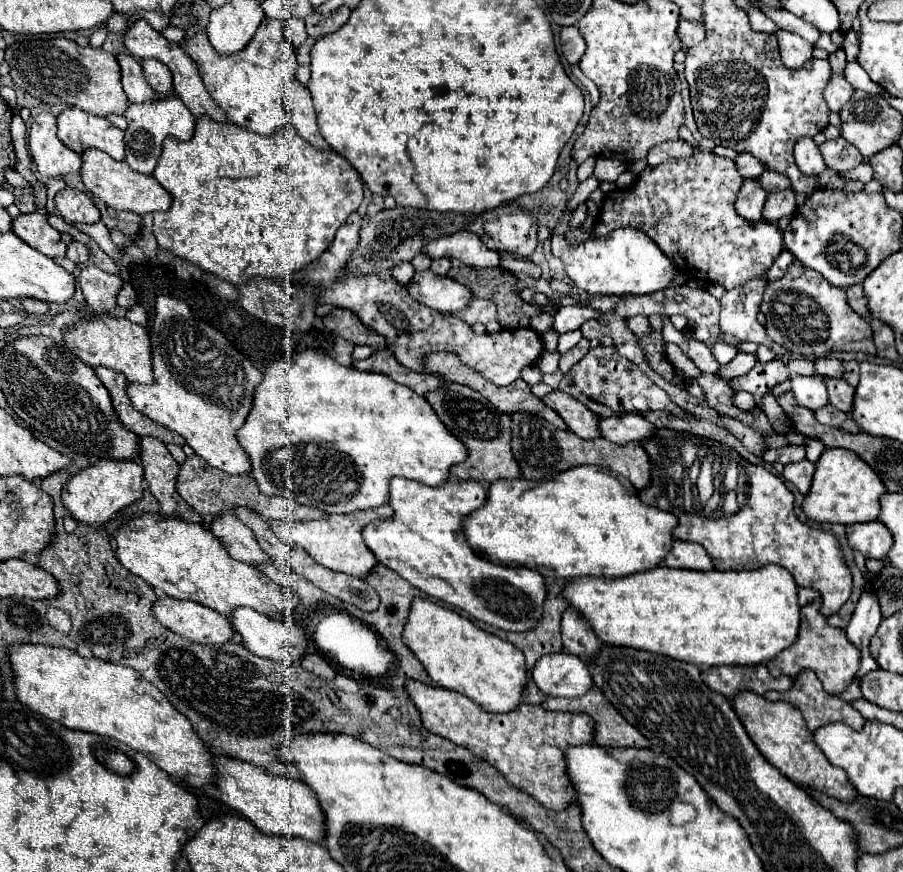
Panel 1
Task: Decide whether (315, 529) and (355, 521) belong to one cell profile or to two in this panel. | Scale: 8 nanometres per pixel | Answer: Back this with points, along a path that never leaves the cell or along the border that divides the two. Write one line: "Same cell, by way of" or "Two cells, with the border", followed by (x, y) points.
Same cell, by way of (344, 536), (353, 528)

